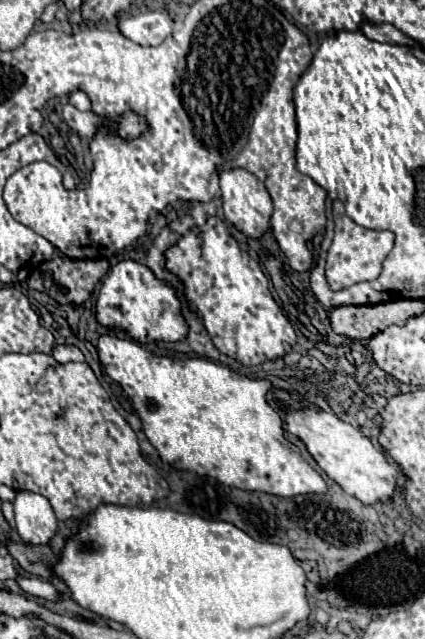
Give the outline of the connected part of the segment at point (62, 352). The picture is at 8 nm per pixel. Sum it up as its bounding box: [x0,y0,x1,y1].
[53,345,83,363]

